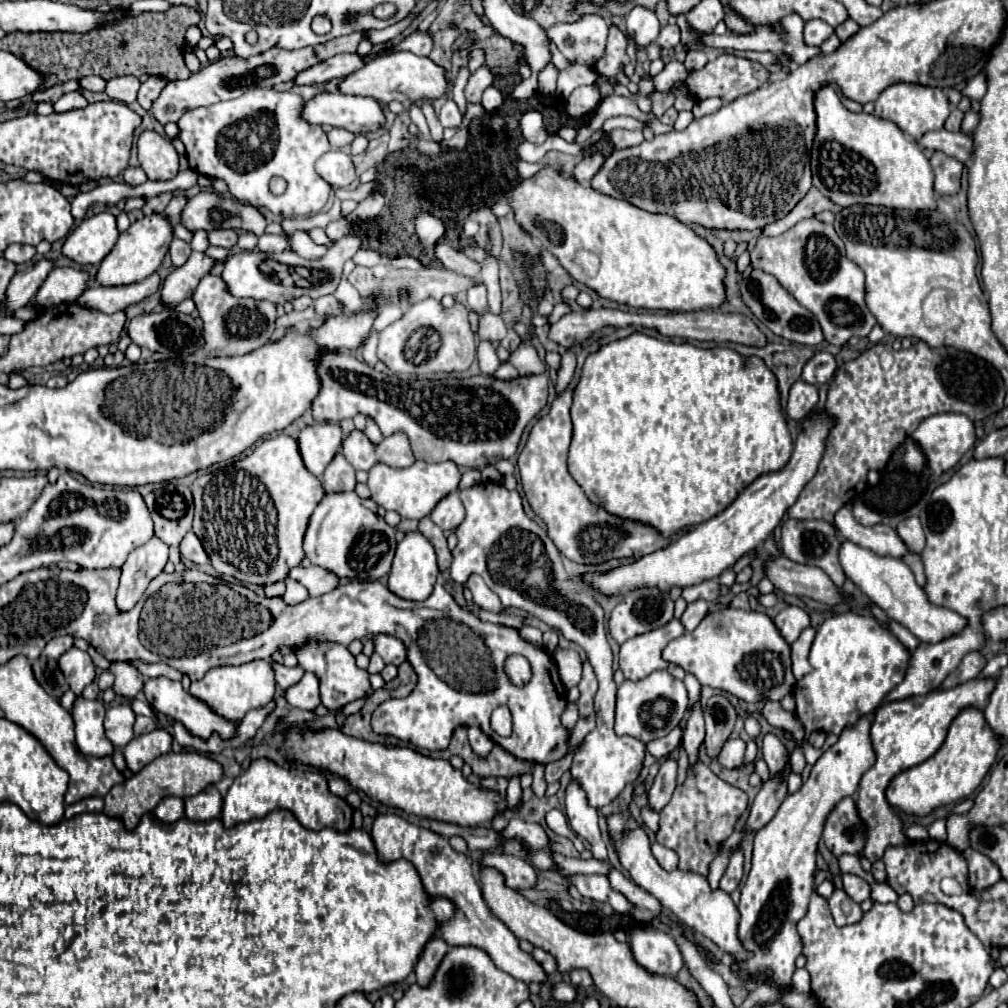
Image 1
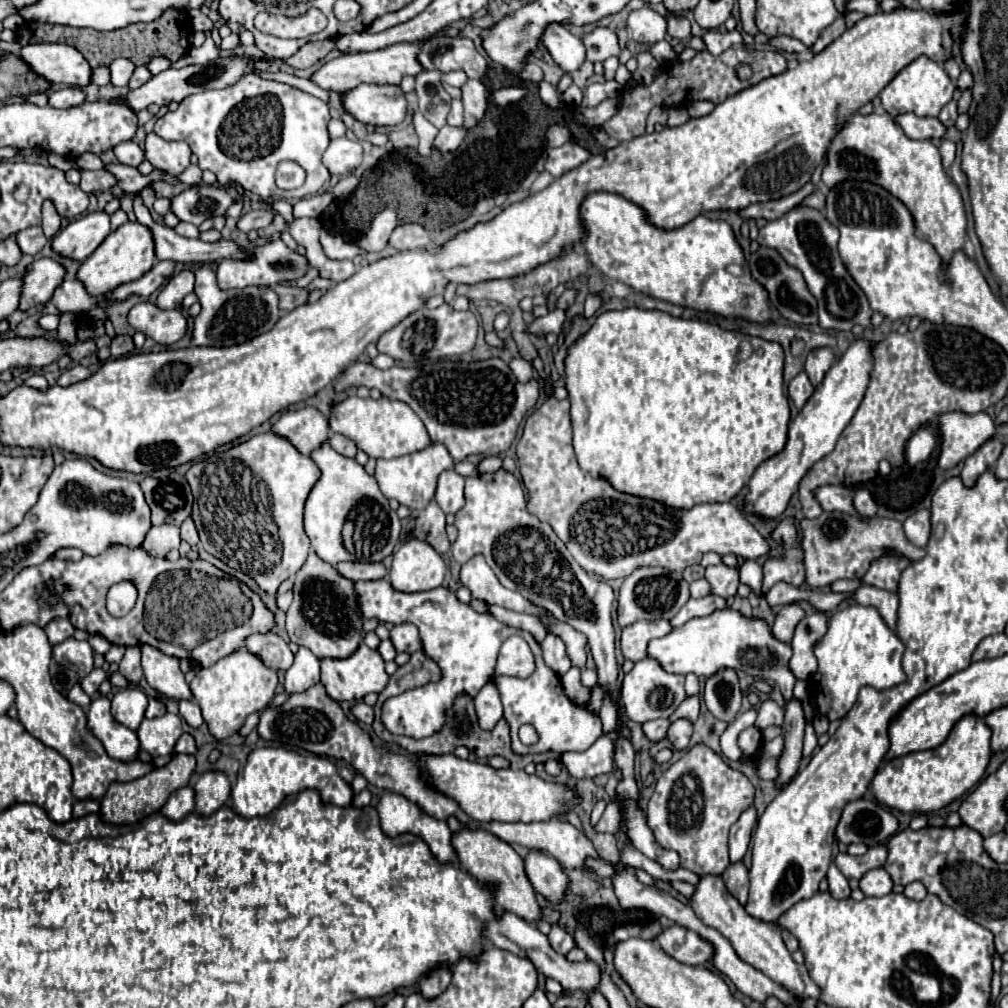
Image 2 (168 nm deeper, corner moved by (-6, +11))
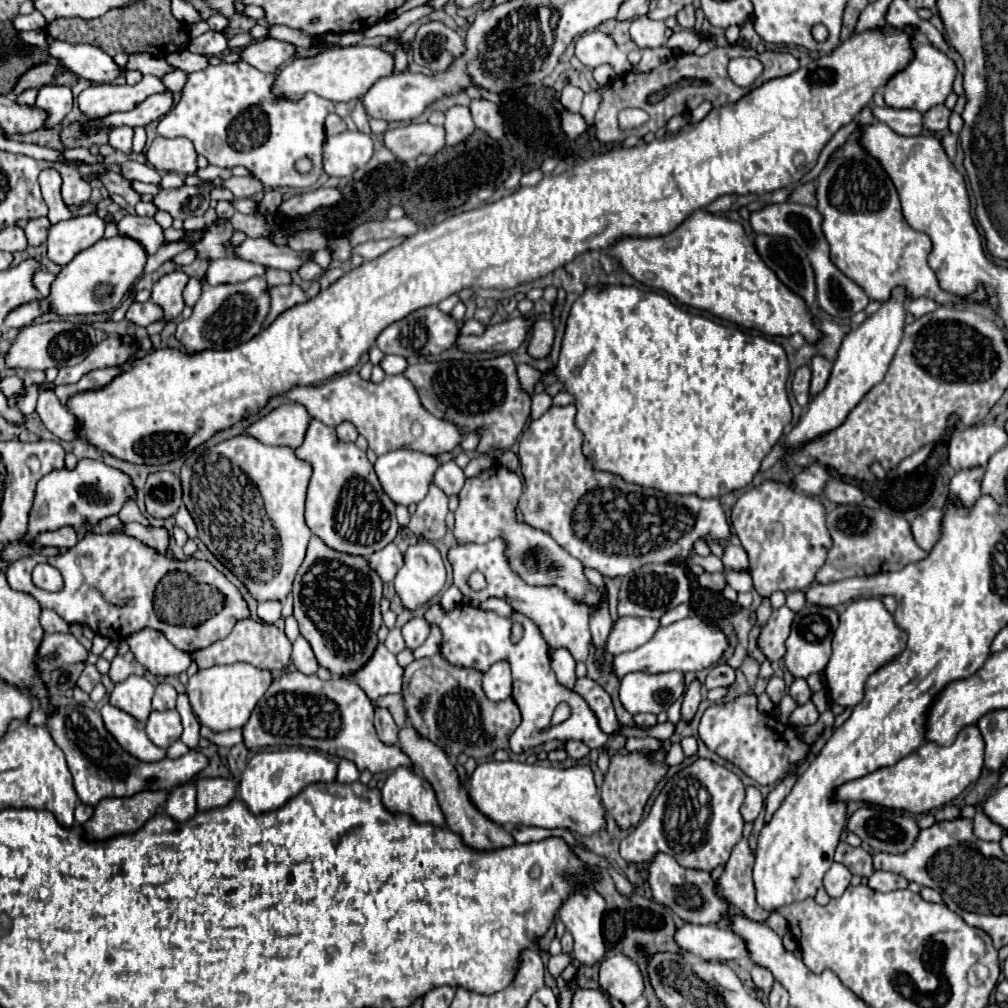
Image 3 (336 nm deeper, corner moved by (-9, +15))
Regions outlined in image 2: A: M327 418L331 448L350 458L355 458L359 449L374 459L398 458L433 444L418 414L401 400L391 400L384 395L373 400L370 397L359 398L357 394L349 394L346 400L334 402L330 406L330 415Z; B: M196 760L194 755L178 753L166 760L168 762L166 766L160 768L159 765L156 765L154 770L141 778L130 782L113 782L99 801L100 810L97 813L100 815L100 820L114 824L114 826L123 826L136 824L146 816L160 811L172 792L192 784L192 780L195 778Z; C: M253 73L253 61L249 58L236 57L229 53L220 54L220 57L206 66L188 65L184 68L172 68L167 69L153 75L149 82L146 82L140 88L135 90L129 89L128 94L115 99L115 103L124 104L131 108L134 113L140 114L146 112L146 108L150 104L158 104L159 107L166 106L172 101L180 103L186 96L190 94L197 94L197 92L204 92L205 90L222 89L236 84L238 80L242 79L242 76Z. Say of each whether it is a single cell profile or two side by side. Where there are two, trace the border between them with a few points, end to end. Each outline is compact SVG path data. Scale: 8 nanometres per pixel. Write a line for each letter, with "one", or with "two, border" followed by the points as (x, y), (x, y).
A: two, border (330, 433), (342, 433), (359, 448)
B: one
C: one

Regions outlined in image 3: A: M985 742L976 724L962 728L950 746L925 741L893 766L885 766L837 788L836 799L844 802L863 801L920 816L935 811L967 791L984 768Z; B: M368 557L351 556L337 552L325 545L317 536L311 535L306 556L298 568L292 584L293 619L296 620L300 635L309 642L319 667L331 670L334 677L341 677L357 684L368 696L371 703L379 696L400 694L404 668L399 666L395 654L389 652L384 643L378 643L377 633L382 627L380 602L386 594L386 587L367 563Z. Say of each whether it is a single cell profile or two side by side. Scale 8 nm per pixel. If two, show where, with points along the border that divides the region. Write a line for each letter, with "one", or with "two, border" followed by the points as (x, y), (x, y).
A: one
B: two, border (378, 643), (373, 648), (372, 653), (359, 667), (340, 676)

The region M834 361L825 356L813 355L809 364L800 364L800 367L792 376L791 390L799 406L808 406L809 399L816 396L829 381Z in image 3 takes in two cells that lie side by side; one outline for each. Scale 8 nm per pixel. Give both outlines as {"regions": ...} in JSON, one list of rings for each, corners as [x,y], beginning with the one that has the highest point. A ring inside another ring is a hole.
{"regions":[[[[813,355],[809,365],[811,367],[812,377],[810,380],[810,397],[816,396],[829,381],[834,361],[830,361],[825,356]]],[[[801,363],[792,377],[790,387],[795,398],[797,398],[796,401],[801,407],[808,406],[810,399],[810,380],[812,377],[810,365]]]]}

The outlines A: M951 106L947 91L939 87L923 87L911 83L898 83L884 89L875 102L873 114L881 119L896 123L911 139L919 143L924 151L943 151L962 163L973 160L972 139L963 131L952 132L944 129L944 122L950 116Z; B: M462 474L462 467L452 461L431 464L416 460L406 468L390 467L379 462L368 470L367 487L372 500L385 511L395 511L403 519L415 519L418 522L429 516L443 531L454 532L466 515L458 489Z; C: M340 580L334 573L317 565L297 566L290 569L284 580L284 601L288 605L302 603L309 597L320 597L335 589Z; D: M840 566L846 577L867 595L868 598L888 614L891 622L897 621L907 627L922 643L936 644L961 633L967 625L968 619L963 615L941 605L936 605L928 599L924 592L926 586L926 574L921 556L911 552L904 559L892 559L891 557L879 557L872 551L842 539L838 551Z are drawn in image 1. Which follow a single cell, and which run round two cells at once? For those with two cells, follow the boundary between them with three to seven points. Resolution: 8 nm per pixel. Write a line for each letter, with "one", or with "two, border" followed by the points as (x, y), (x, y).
A: two, border (943, 128), (930, 130), (916, 141)
B: two, border (458, 492), (454, 491), (446, 494), (433, 507), (429, 516)
C: two, border (287, 579), (291, 578), (299, 582), (308, 591), (309, 596)
D: two, border (902, 560), (909, 566), (914, 579), (922, 588)

